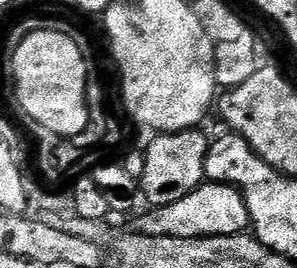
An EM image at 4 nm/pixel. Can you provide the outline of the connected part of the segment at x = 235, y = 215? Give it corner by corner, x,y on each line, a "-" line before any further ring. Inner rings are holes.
205,183
190,191
186,199
178,199
178,203
157,205
147,211
149,213
141,219
139,229
145,237
239,237
247,234
250,229
246,199
233,185

